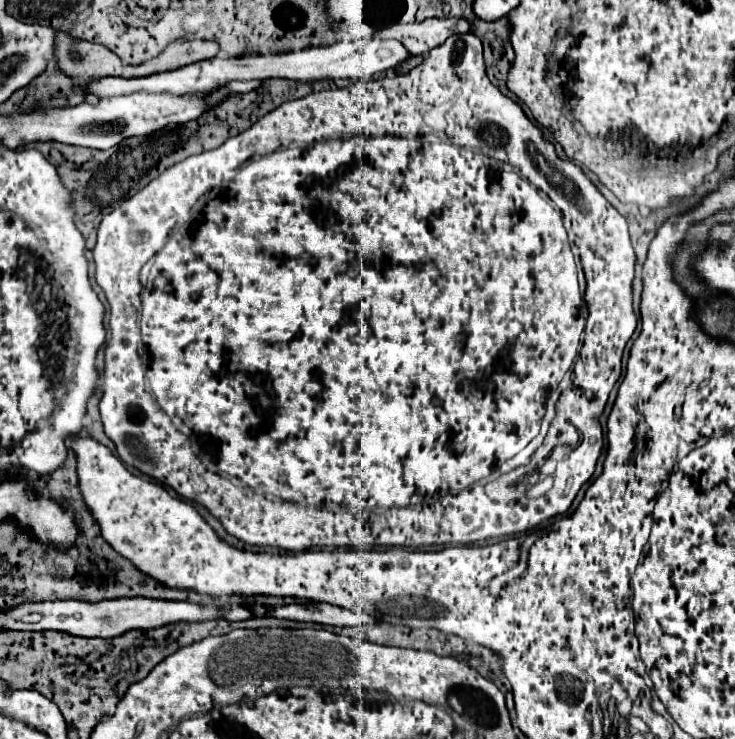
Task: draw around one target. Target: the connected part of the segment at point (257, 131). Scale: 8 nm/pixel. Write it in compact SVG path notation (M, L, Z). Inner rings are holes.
M465 33L465 35L453 35L453 37L449 37L449 39L447 39L447 41L445 41L445 43L441 43L441 45L437 45L437 47L435 47L435 49L431 49L431 53L429 53L429 55L427 55L427 57L425 57L425 59L423 59L423 61L421 61L421 63L419 63L419 65L417 65L417 67L415 67L415 69L411 69L411 71L409 71L409 73L407 73L407 75L395 75L395 77L385 77L385 79L377 79L377 81L367 81L367 83L355 83L355 85L349 85L349 87L343 87L343 89L327 89L327 91L317 91L317 93L309 93L309 95L307 95L307 97L301 97L301 99L295 99L295 101L285 101L285 103L283 103L283 105L279 105L279 107L277 107L277 109L273 109L273 111L269 111L269 113L267 113L267 115L265 115L265 117L261 117L261 119L259 119L259 121L257 121L257 123L253 123L253 125L251 125L251 127L249 127L249 129L247 129L247 131L243 131L243 133L239 133L239 135L235 135L235 137L231 137L231 139L227 139L227 141L225 141L225 145L221 145L221 147L217 147L217 149L213 149L213 151L205 151L205 153L201 153L201 155L193 155L193 157L189 157L189 159L185 159L185 161L181 161L181 163L177 163L177 165L173 165L173 167L169 167L169 169L167 169L167 171L165 171L165 173L161 173L161 177L157 177L157 179L153 179L153 181L151 181L151 183L149 183L149 185L147 185L147 187L143 187L143 189L141 189L141 191L139 191L139 193L135 193L135 195L133 195L133 197L131 197L131 199L127 199L127 201L123 201L123 203L121 203L121 205L119 205L119 207L117 207L117 209L113 209L113 211L111 211L111 213L109 213L109 215L105 215L105 217L103 217L103 221L101 221L101 225L99 225L99 237L97 237L97 245L95 245L95 249L93 249L93 259L95 259L95 267L97 267L97 273L95 273L95 279L97 279L97 283L99 283L99 285L101 285L101 289L103 289L103 291L105 291L105 297L107 297L107 301L109 301L109 307L111 307L111 319L109 319L109 325L111 325L111 341L109 341L109 343L107 343L107 349L105 349L105 377L103 377L103 399L101 399L101 403L99 403L99 407L101 407L101 419L103 419L103 427L105 427L105 435L107 435L107 437L109 437L109 439L111 439L111 441L113 441L113 443L115 443L115 447L117 447L117 455L119 455L119 459L121 459L121 461L123 461L123 463L127 463L127 465L129 465L129 467L135 467L135 469L137 469L137 471L141 471L141 473L143 473L143 475L147 475L147 477L151 477L151 479L155 479L155 481L159 481L159 483L161 483L161 485L165 485L165 487L171 487L171 489L173 489L173 491L175 491L175 493L177 493L177 495L179 495L179 497L183 497L183 499L187 499L187 501L193 501L193 503L197 503L197 505L203 505L203 507L205 507L205 509L207 509L207 511L209 511L209 513L211 513L211 515L213 515L213 517L215 517L215 519L217 519L217 521L219 521L219 523L221 523L221 525L223 525L223 527L225 527L225 531L227 531L227 533L229 533L229 535L233 535L233 537L237 537L237 539L239 539L239 541L243 541L243 543L249 543L249 545L257 545L257 547L277 547L277 549L283 549L283 551L289 551L289 553L299 553L299 551L307 551L307 549L311 549L311 547L335 547L335 549L341 549L341 547L355 547L355 549L371 549L371 547L423 547L423 545L447 545L447 543L453 543L453 545L457 545L457 543L463 543L463 545L469 545L469 543L477 543L477 541L487 541L487 539L497 539L497 537L507 537L507 535L515 535L515 533L521 533L521 531L527 531L527 529L531 529L531 527L535 527L535 525L537 525L537 523L541 523L541 521L545 521L545 519L549 519L549 517L555 517L555 515L563 515L563 513L567 513L567 511L569 511L569 507L571 507L571 503L573 503L573 499L575 499L575 497L577 497L577 493L579 493L579 489L581 489L581 487L583 487L583 485L585 485L585 483L587 483L587 481L589 481L589 479L591 479L591 475L593 475L593 473L595 473L595 467L597 467L597 461L599 461L599 457L601 457L601 453L603 453L603 449L605 449L605 433L603 433L603 429L601 429L601 423L599 423L599 417L601 417L601 413L603 413L603 409L605 409L605 403L607 403L607 399L609 399L609 393L611 393L611 389L613 389L613 385L615 385L615 383L617 383L617 379L619 379L619 377L621 377L621 355L623 355L623 349L625 349L625 345L627 345L627 341L629 341L629 339L631 339L631 335L633 335L633 331L635 331L635 327L637 327L637 315L635 315L635 309L633 309L633 277L635 277L635 261L637 261L637 257L635 257L635 251L633 251L633 245L631 245L631 237L629 237L629 233L627 233L627 221L625 221L625 219L623 219L623 217L621 217L621 215L619 215L619 211L617 211L617 209L615 209L615 207L611 207L611 203L609 203L609 201L607 201L607 199L605 199L605 197L603 197L603 195L601 195L601 193L599 193L599 191L597 191L597 187L595 187L595 185L593 185L593 183L591 183L591 181L589 181L589 179L587 179L587 177L585 177L585 175L583 175L583 171L581 171L581 169L579 169L579 167L577 167L577 165L575 165L575 163L571 163L571 161L569 161L569 163L567 163L567 161L563 161L563 159L559 159L559 157L557 157L557 155L555 155L555 149L553 149L553 143L549 143L549 141L545 141L545 139L543 139L543 135L541 135L541 131L539 131L539 129L537 129L537 127L535 127L535 125L533 125L533 123L531 123L531 121L529 121L529 119L527 119L527 117L525 117L525 113L523 113L523 109L521 109L521 105L519 105L519 103L515 103L515 101L513 101L513 99L511 99L511 97L507 97L507 95L503 95L503 93L501 93L501 91L499 91L499 89L497 89L497 87L495 87L495 85L493 85L493 83L491 83L491 81L489 81L489 77L487 77L487 73L485 73L485 61L483 61L483 47L481 47L481 41L479 41L479 37L475 37L475 35L471 35L471 33ZM539 191L543 191L543 193L547 193L547 195L549 195L549 201L547 201L547 199L543 199L543 197L541 197L541 195L539 195ZM153 255L155 255L155 263L153 263L153 269L151 269L151 277L149 277L149 287L145 287L145 289L143 289L143 285L141 285L141 279L139 279L139 271L141 271L141 267L143 267L143 265L145 265L145 263L147 263L147 261L149 261L149 259L151 259L151 257L153 257ZM569 369L571 369L571 371L570 371L570 378L571 378L571 387L567 387L567 389L565 389L565 391L563 391L563 393L561 393L561 395L559 395L559 401L557 401L557 417L555 417L555 421L552 421L552 422L551 422L551 424L550 424L550 427L549 427L549 431L548 431L548 433L547 433L547 435L546 435L546 438L545 438L545 440L554 440L554 443L555 443L555 446L554 446L554 448L553 448L553 449L552 449L552 451L551 451L551 453L550 453L550 455L549 455L549 456L548 456L548 457L547 457L547 458L545 458L545 459L542 459L542 460L541 460L541 461L539 461L539 460L538 460L538 458L537 458L537 450L536 450L536 451L535 451L535 452L534 452L534 453L533 453L533 454L532 454L532 456L531 456L531 458L530 458L530 461L529 461L529 456L530 456L530 455L528 455L528 457L524 457L524 456L523 456L523 452L519 452L519 451L521 451L521 449L525 449L525 447L527 447L527 445L529 445L529 443L531 443L531 439L533 439L533 437L537 437L537 433L539 433L539 429L541 429L541 419L543 419L543 415L546 415L546 414L545 414L545 407L547 407L547 401L549 401L549 397L551 397L551 389L557 389L557 387L559 387L559 383L561 383L561 379L563 379L563 377L565 377L565 373L567 373L567 371L569 371ZM469 385L473 385L473 387L475 387L475 385L477 385L477 391L475 391L475 393L473 393L473 391L471 391L471 387L469 387ZM479 385L495 385L495 391L489 391L489 393L493 393L493 395L489 395L489 393L487 393L487 391L485 391L485 389L483 389L483 387L479 387ZM509 466L510 466L510 467L512 467L512 466L514 466L514 467L516 467L516 466L519 466L519 467L517 467L517 468L516 468L516 469L514 469L514 470L512 470L512 471L511 471L511 472L508 472L508 469L509 469L509 468L508 468L508 467L509 467Z

